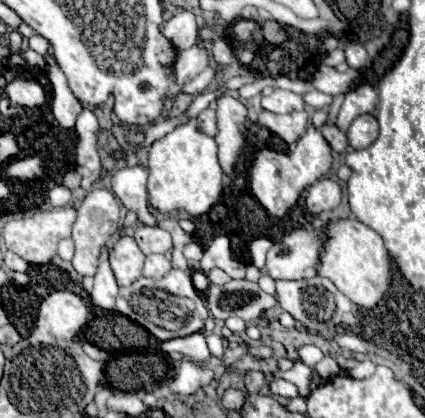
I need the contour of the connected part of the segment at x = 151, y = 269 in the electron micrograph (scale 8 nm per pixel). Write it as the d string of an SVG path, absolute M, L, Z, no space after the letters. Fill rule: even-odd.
M150 254L146 258L146 264L144 264L144 276L146 278L162 278L164 274L168 274L172 268L172 262L168 256L164 254Z

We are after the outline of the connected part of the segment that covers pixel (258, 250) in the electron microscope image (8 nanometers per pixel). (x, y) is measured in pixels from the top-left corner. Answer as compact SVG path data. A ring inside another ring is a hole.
M258 238L258 240L254 240L252 244L250 244L250 252L252 252L252 258L254 258L254 264L262 270L264 268L264 254L268 252L268 248L272 246L272 242L270 240L266 240L266 238Z

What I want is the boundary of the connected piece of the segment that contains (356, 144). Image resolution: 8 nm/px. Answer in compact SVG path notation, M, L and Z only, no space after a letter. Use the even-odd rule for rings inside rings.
M372 114L358 116L348 128L348 142L352 148L368 148L378 138L378 122Z

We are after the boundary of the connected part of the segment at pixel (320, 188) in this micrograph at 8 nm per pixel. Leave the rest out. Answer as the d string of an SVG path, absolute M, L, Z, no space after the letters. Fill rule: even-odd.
M322 178L308 188L306 210L310 214L322 214L334 210L342 200L342 186L332 178Z

